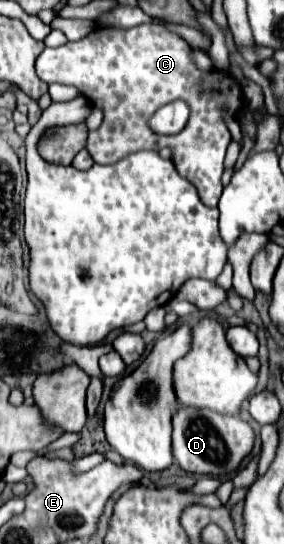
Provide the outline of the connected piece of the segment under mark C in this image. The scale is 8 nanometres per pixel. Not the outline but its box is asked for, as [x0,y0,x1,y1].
[37,22,247,186]

